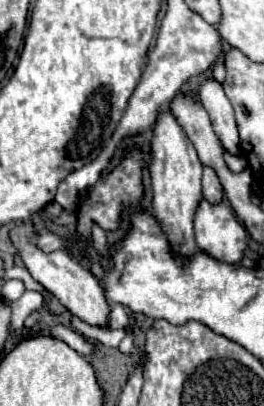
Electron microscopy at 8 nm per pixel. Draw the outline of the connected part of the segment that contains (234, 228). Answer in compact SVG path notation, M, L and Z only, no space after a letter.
M202 199L196 211L194 231L196 231L196 245L200 251L208 253L210 257L222 263L240 265L248 233L238 223L228 201L210 205L208 201Z

